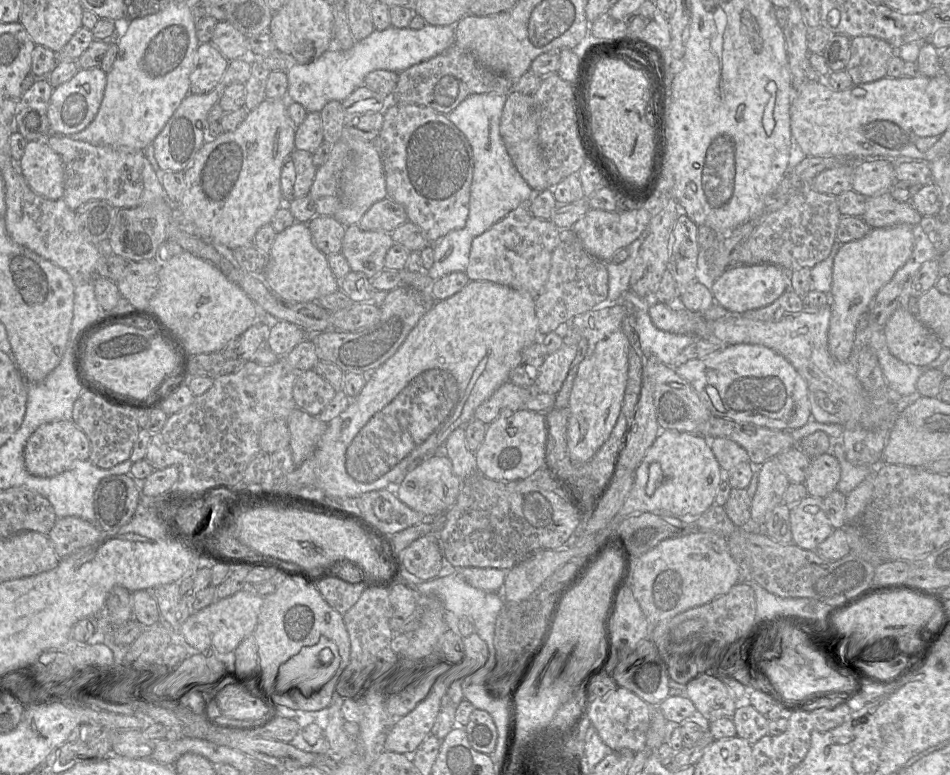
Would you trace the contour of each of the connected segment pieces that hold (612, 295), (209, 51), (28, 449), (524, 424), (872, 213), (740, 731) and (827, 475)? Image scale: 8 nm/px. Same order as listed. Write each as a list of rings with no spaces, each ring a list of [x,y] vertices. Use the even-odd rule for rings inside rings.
[[[648,227],[627,248],[628,258],[622,263],[605,261],[608,270],[608,297],[607,300],[615,301],[629,290],[630,278],[635,267],[636,257],[640,246],[649,234]]]
[[[211,42],[201,43],[190,75],[190,93],[206,94],[222,79],[230,61]]]
[[[54,421],[40,425],[28,438],[24,448],[26,469],[39,477],[53,477],[75,460],[86,461],[90,456],[90,443],[85,433],[73,421]]]
[[[525,408],[504,411],[486,428],[483,442],[475,453],[479,473],[496,481],[526,479],[541,468],[543,460],[543,417]]]
[[[889,192],[868,197],[862,219],[871,228],[887,228],[897,224],[916,226],[922,216],[911,203],[896,201]]]
[[[750,704],[739,705],[732,720],[736,727],[737,736],[753,745],[769,734],[769,720],[766,715],[759,713]]]
[[[829,453],[811,459],[803,484],[808,495],[824,499],[837,488],[841,467],[837,458]]]

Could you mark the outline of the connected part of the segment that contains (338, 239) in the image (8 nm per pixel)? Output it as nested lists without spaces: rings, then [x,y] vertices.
[[[316,215],[307,223],[316,247],[326,256],[340,253],[346,227],[333,216]]]

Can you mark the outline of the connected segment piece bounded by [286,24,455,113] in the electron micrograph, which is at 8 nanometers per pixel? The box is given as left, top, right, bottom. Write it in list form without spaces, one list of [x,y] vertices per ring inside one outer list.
[[[426,24],[422,29],[375,29],[363,40],[356,41],[349,50],[332,46],[318,59],[308,63],[295,63],[287,70],[288,91],[286,101],[301,104],[308,112],[320,113],[330,101],[345,100],[356,88],[364,84],[366,75],[374,70],[401,73],[413,65],[429,60],[455,43],[455,25]]]

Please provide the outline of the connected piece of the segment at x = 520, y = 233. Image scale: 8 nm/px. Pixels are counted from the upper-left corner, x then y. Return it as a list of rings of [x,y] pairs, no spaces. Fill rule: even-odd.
[[[524,201],[489,230],[474,238],[465,271],[471,281],[503,284],[535,298],[542,291],[561,229],[549,219],[533,216],[530,206],[531,201]]]

